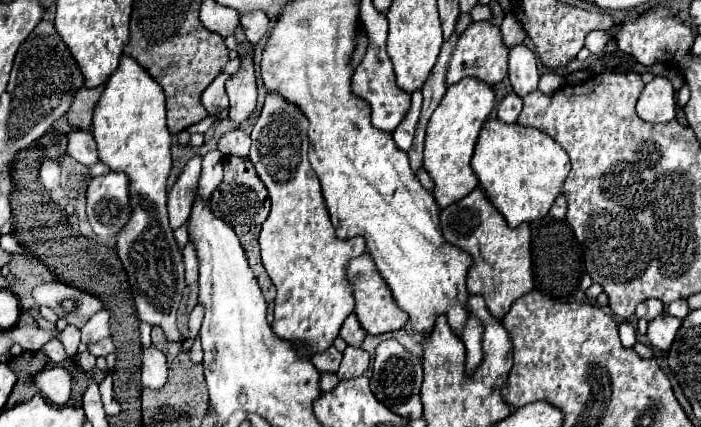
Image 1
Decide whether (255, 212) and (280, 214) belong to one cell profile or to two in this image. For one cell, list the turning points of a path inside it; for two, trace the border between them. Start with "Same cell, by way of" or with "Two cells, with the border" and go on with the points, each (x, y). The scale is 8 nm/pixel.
Two cells, with the border (257, 173), (259, 179), (262, 180), (264, 186), (268, 189), (271, 200), (270, 213), (262, 224), (258, 238), (261, 253)

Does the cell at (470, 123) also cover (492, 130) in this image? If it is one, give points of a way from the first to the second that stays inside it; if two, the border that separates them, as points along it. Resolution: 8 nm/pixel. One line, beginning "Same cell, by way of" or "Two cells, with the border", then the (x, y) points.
Two cells, with the border (479, 187), (479, 180), (476, 174), (474, 174), (474, 170), (472, 170), (471, 161), (480, 130), (489, 120)

